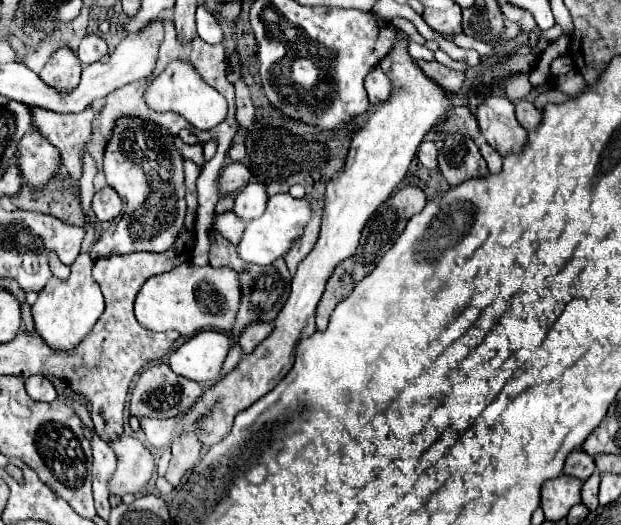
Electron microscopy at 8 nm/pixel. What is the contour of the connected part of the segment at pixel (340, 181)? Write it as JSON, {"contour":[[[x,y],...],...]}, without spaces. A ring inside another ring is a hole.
{"contour":[[[397,40],[389,56],[393,58],[389,74],[393,92],[389,100],[377,104],[377,110],[369,114],[369,120],[363,126],[363,130],[351,138],[351,146],[341,172],[337,172],[327,184],[319,240],[315,248],[309,252],[309,256],[299,264],[293,276],[291,296],[277,314],[275,330],[251,354],[243,356],[241,362],[229,374],[219,378],[215,386],[207,388],[197,398],[197,402],[181,416],[163,420],[141,418],[139,422],[149,446],[165,448],[177,436],[181,436],[181,432],[193,432],[193,428],[201,432],[203,448],[211,448],[213,444],[221,442],[229,434],[235,416],[247,410],[269,390],[273,390],[275,384],[291,370],[299,338],[308,338],[316,331],[316,308],[329,276],[333,274],[339,262],[353,256],[367,220],[401,184],[423,136],[437,124],[437,120],[445,118],[445,114],[451,108],[453,98],[413,64],[411,56],[407,54],[407,40]]]}

